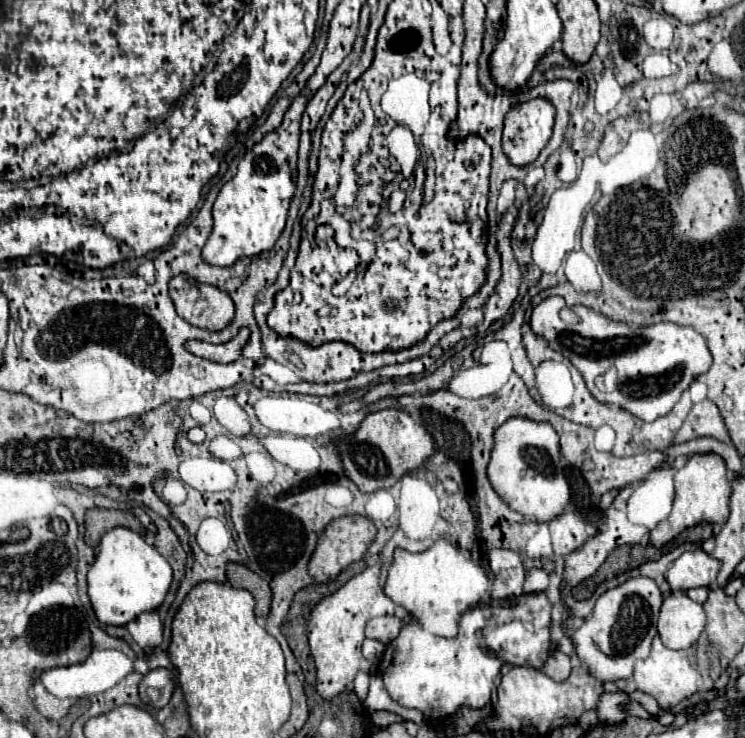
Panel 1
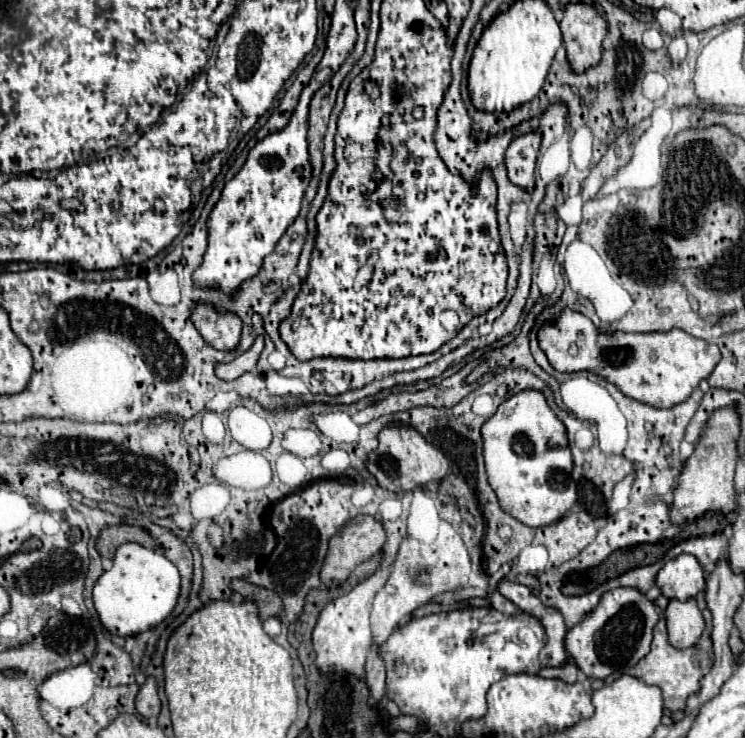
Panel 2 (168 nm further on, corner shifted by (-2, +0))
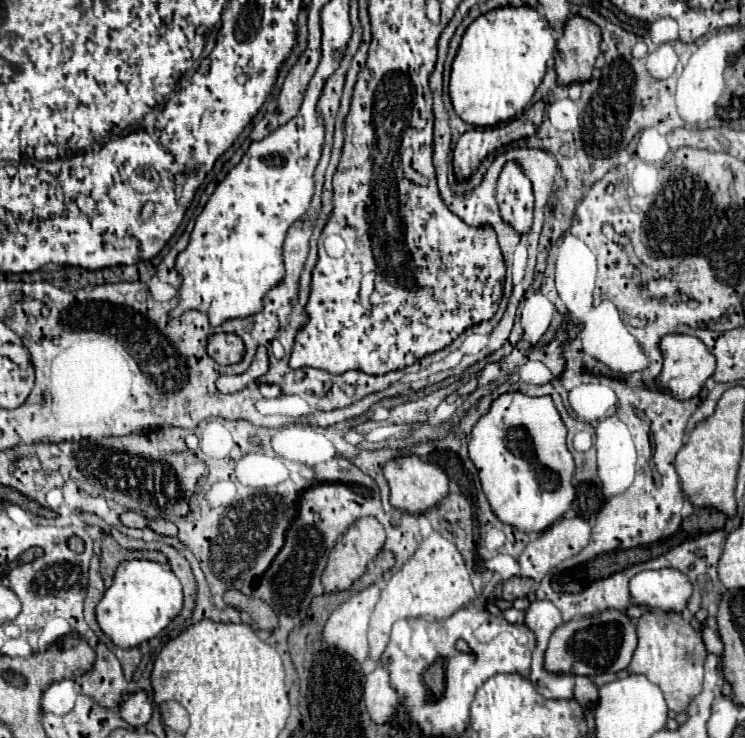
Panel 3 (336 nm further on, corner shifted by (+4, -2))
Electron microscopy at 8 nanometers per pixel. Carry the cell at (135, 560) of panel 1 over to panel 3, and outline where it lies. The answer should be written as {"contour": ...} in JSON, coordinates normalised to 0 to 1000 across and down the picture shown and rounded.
{"contour":[[[177,757],[161,763],[148,795],[129,820],[129,841],[140,860],[158,877],[183,877],[191,869],[209,863],[244,822],[244,793],[239,782],[215,763]]]}

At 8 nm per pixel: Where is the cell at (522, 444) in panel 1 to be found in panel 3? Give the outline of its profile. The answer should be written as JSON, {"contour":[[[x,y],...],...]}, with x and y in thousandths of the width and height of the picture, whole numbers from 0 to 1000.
{"contour":[[[698,530],[677,533],[666,538],[652,562],[642,568],[628,598],[631,622],[642,636],[647,665],[658,679],[663,698],[703,722],[725,722],[730,714],[741,711],[752,698],[757,698],[770,676],[768,644],[770,625],[760,608],[760,579],[736,535],[709,538]]]}

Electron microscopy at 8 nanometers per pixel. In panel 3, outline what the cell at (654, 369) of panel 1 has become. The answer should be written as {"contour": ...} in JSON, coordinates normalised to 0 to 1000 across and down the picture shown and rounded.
{"contour":[[[891,454],[886,459],[886,476],[891,484],[891,495],[886,508],[870,522],[872,527],[889,527],[897,530],[905,541],[929,541],[940,533],[945,524],[945,516],[956,511],[961,500],[961,484],[953,478],[953,473],[929,454]]]}

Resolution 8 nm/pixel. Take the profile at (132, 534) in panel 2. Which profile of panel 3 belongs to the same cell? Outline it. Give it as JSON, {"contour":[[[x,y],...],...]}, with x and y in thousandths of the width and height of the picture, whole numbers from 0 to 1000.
{"contour":[[[142,725],[140,736],[137,736],[137,752],[134,752],[134,776],[142,785],[142,790],[153,779],[156,768],[172,757],[196,757],[196,747],[164,744],[148,725]]]}

